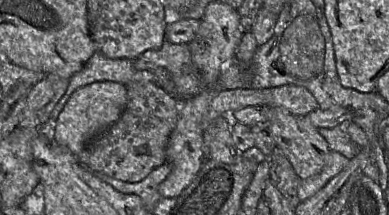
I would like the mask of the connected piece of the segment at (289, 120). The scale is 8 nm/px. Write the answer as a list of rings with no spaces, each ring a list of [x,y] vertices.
[[[276,107],[271,109],[271,119],[265,124],[268,125],[271,131],[276,147],[283,151],[300,180],[321,172],[330,149],[328,143],[320,135],[318,128],[313,126],[308,119],[308,115],[292,115],[287,110]]]

